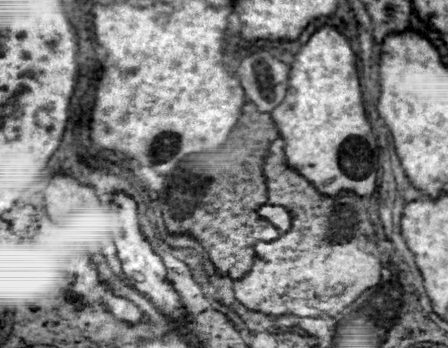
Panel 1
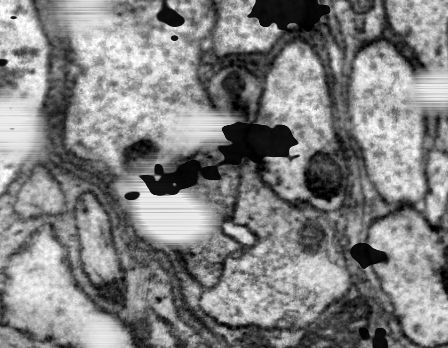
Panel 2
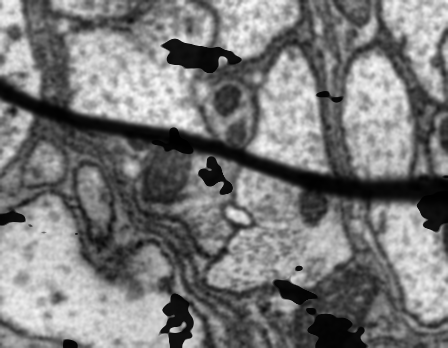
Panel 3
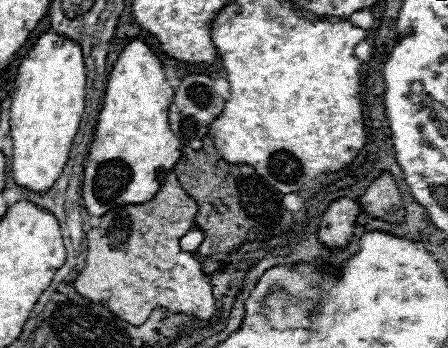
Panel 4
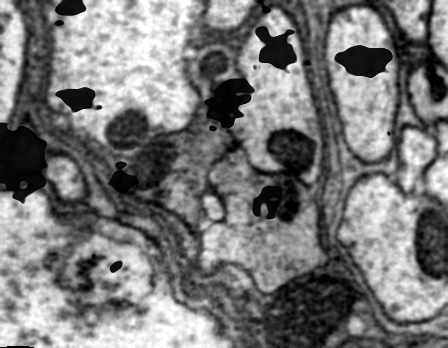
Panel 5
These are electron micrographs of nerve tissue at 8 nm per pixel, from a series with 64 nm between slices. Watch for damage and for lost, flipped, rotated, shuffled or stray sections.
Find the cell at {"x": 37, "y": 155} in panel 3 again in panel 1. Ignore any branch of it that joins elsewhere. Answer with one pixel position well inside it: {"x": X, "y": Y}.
{"x": 65, "y": 195}

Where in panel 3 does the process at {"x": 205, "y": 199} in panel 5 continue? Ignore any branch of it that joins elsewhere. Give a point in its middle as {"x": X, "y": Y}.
{"x": 238, "y": 216}

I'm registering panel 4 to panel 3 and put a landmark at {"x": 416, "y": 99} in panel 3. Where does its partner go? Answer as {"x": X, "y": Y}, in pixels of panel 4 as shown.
{"x": 7, "y": 87}

